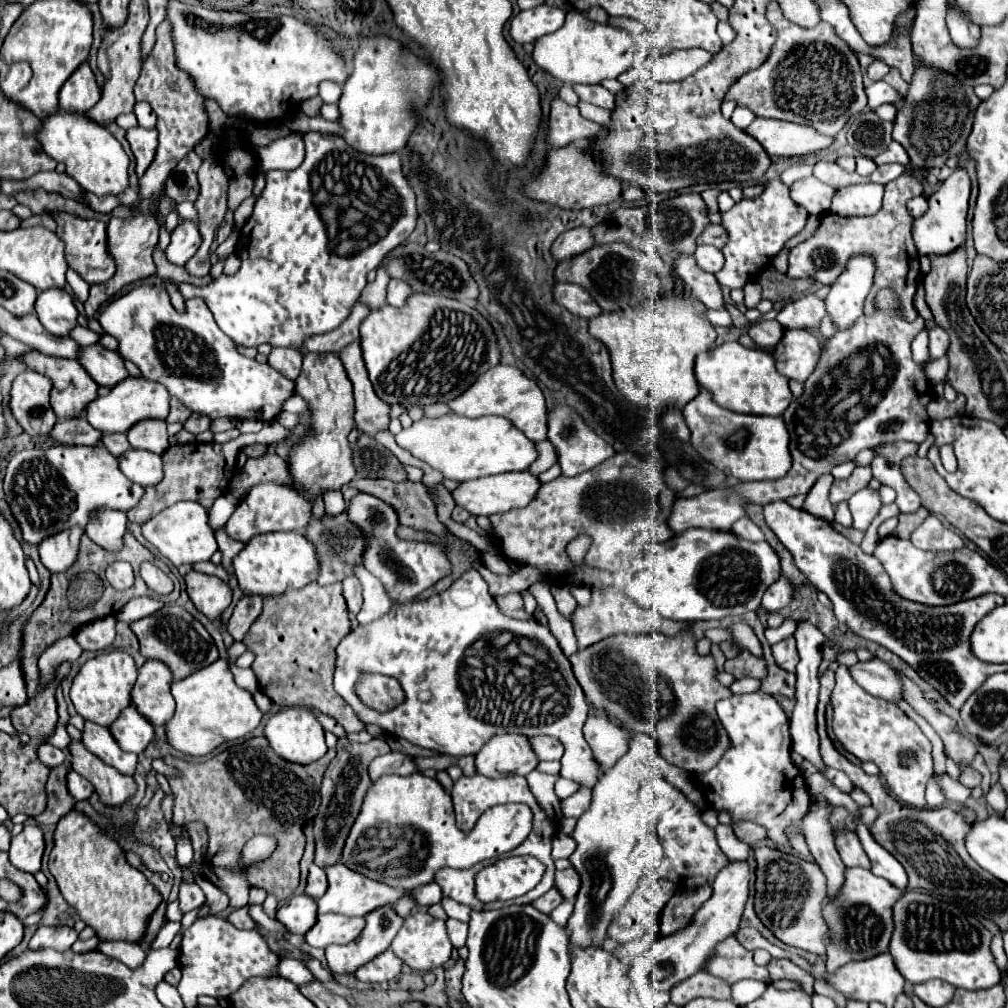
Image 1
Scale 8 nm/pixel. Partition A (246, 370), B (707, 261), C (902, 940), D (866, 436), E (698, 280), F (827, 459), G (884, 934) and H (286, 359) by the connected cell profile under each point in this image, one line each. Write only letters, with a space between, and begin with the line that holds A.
A
B
C
D F
E
G
H

